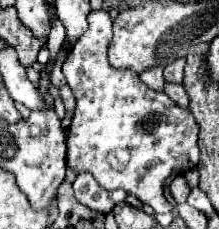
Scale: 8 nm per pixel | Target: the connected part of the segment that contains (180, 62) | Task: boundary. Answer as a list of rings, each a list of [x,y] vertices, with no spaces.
[[[178,58],[174,60],[172,64],[168,64],[164,68],[164,80],[166,82],[182,82],[182,72],[184,72],[184,64],[186,64],[186,58]]]

